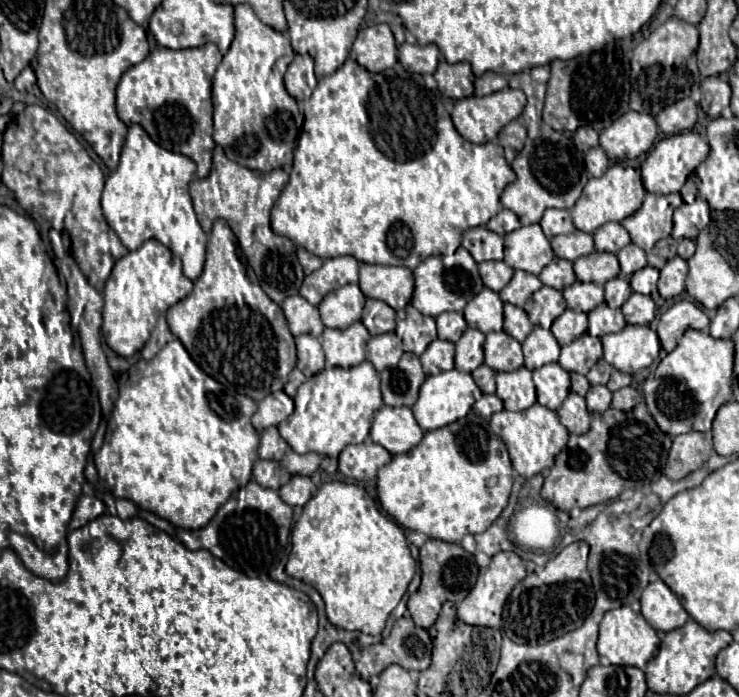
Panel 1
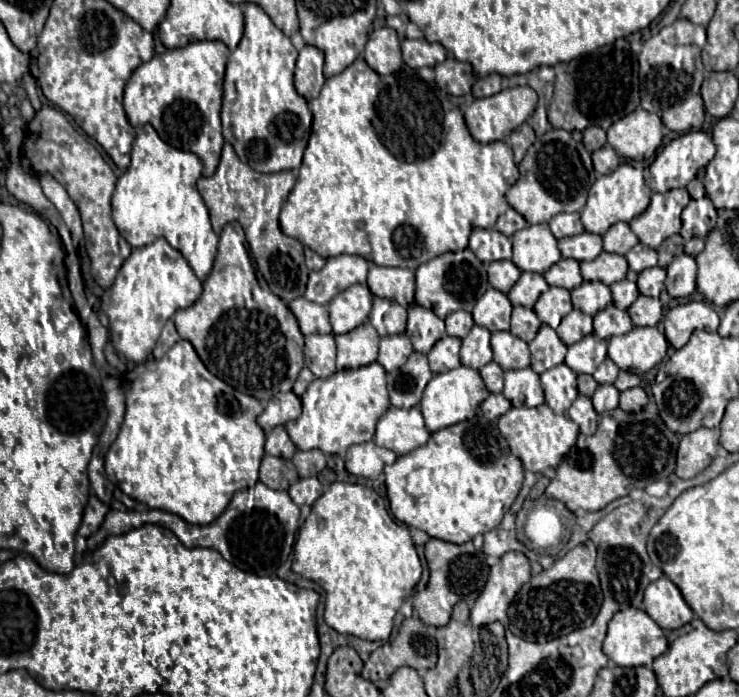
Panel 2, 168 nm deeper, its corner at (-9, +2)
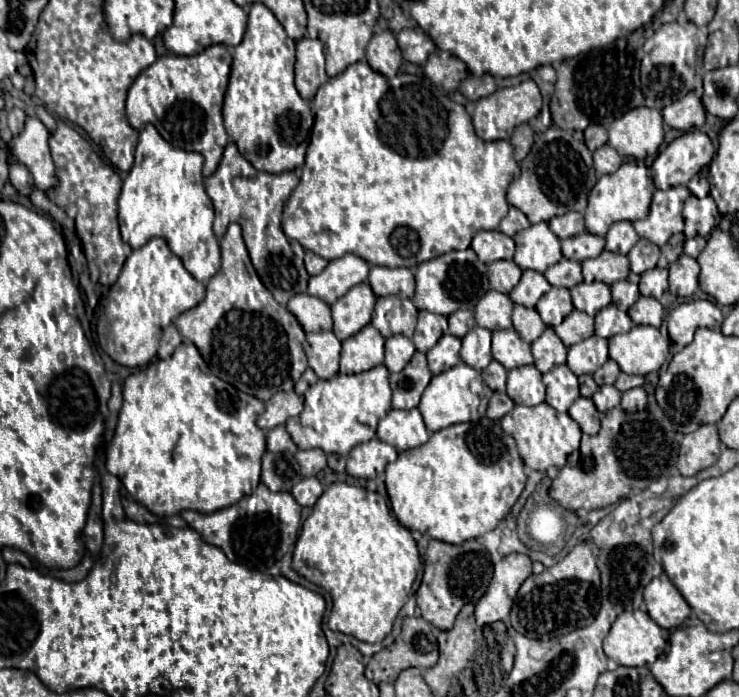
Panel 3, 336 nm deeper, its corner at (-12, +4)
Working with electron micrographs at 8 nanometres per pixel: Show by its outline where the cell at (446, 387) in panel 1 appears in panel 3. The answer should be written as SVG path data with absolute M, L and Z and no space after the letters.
M460 362L454 368L442 372L442 374L436 374L432 378L432 382L428 384L428 390L424 390L424 394L422 394L418 410L422 412L422 418L426 422L428 432L438 432L438 430L448 428L452 424L480 420L482 418L480 412L484 412L488 396L490 396L490 390L484 384L480 372L474 370L472 366Z

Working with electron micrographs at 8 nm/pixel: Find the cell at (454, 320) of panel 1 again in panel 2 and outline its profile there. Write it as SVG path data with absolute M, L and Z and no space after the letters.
M453 312L445 318L445 326L447 326L447 334L455 336L455 338L465 338L469 334L469 330L473 328L473 316L469 312Z

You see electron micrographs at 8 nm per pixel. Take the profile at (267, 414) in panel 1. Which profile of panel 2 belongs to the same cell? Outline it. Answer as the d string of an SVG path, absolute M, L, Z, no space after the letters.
M279 392L273 396L273 400L267 402L265 412L257 418L257 424L265 430L271 432L277 426L287 424L289 420L295 420L301 414L301 400L293 392Z

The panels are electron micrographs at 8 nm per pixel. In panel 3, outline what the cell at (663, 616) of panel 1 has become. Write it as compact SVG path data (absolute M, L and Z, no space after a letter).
M666 574L654 578L644 588L644 602L650 618L664 630L678 628L690 616L690 606L678 588L670 582Z

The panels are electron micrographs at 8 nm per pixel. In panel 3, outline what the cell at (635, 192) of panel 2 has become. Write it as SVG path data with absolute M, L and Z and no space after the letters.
M635 160L622 164L614 174L606 174L602 176L596 186L590 192L588 198L588 208L586 208L586 230L590 234L598 234L598 236L606 236L610 224L618 222L618 220L640 220L648 216L648 208L650 208L650 200L654 194L654 184L648 178L648 168L643 162Z

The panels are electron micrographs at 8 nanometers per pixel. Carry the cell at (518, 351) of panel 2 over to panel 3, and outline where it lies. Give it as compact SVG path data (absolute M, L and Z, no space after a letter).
M514 330L492 332L492 356L508 370L532 364L530 344L524 342Z

